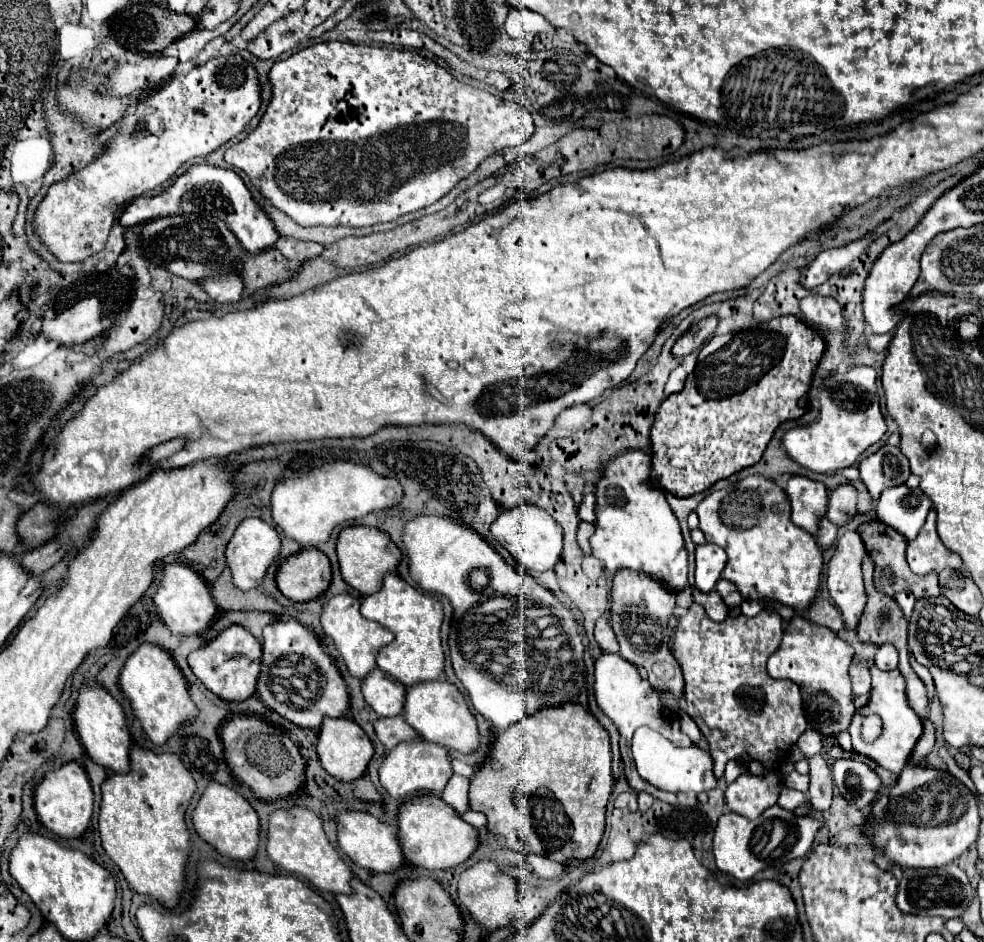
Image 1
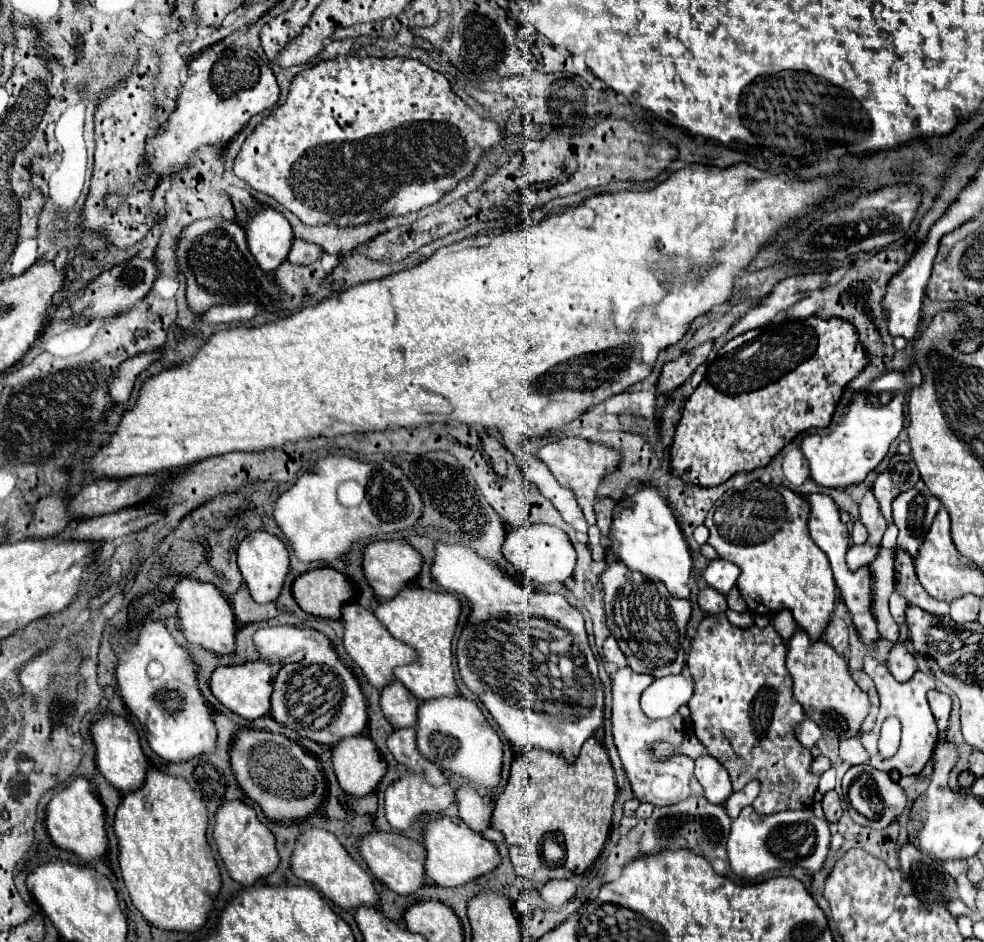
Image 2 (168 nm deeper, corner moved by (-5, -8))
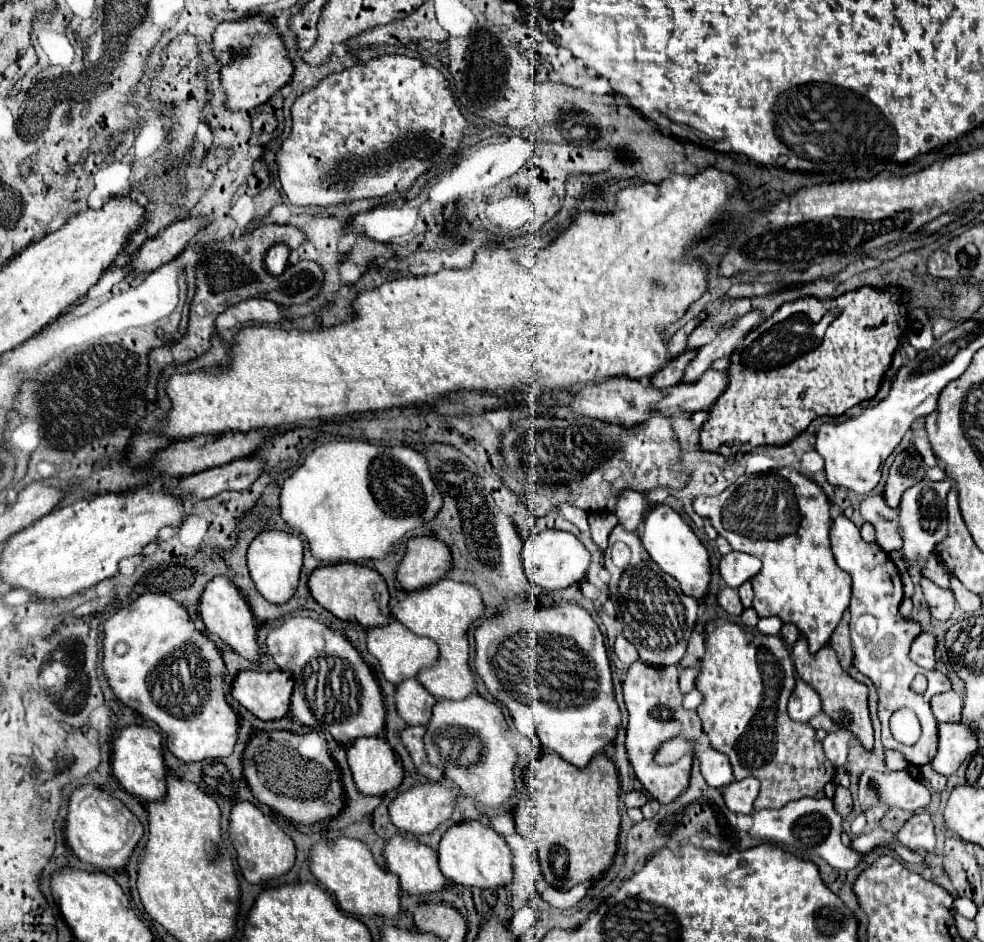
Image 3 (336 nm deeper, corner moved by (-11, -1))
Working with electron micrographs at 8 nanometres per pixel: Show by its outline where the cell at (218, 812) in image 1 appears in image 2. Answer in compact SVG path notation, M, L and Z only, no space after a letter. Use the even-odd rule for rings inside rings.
M230 800L218 808L214 840L218 846L218 854L224 866L228 868L230 876L242 886L252 886L256 880L270 876L280 864L280 856L274 848L274 834L258 820L256 812L244 802Z

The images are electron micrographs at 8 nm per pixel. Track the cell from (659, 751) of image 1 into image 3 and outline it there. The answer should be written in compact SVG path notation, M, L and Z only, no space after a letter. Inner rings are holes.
M704 749L700 753L700 771L706 783L716 789L722 789L734 781L728 757L724 753L716 753L714 749Z

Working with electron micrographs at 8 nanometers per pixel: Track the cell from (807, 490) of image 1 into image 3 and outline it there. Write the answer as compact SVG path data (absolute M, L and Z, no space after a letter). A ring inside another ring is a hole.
M844 515L832 519L830 543L832 543L832 553L834 553L838 567L848 571L852 577L852 599L850 599L850 631L852 631L852 649L854 649L852 663L860 673L868 675L874 681L874 685L878 687L882 745L886 749L900 751L910 765L920 767L920 765L932 763L932 759L936 757L936 749L938 749L938 721L936 721L936 717L932 717L930 699L936 693L948 691L950 681L938 669L928 671L928 669L914 665L908 659L908 649L910 649L912 641L918 637L920 625L904 619L898 613L898 607L902 601L900 573L898 573L896 565L892 563L892 559L888 557L888 553L882 551L876 543L866 543L860 537L860 529ZM918 673L926 675L926 679L928 679L928 687L924 693L916 693L910 687ZM900 707L910 707L922 725L920 741L916 741L910 747L894 741L894 737L890 735L890 729L888 729L890 715Z

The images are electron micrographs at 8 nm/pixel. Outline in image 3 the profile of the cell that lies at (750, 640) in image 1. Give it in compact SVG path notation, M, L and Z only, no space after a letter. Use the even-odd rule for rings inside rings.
M716 619L706 625L706 653L700 661L700 673L696 677L696 689L702 693L702 705L696 709L702 719L702 729L710 739L712 749L728 755L734 769L734 777L760 779L760 795L754 801L754 809L780 809L788 801L800 797L824 797L824 785L834 777L834 765L822 751L822 745L814 743L816 731L810 725L790 721L786 703L796 687L796 669L792 655L780 635L764 635L756 629L740 627L726 619Z

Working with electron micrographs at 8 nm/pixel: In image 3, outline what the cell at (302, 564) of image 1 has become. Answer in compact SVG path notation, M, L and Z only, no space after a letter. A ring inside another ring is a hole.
M338 563L338 565L326 565L312 571L308 579L310 595L316 599L316 603L324 609L328 609L332 615L344 621L360 623L364 627L372 625L386 625L392 621L390 609L388 609L388 589L384 579L380 581L380 575L364 565L358 563Z

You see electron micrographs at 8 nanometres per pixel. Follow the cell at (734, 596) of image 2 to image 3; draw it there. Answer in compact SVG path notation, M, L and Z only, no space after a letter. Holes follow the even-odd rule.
M746 581L744 585L740 585L740 589L736 589L738 591L738 595L740 595L740 599L742 599L742 605L748 609L748 607L752 607L752 599L754 599L754 591L752 591L752 583L750 581Z

